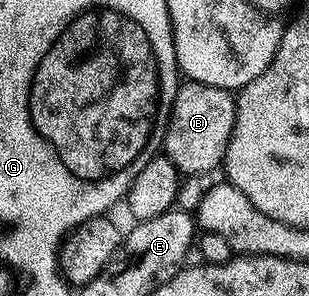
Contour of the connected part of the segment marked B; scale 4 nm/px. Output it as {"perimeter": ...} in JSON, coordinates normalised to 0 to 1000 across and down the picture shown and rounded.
{"perimeter":[[[628,277],[583,280],[553,348],[553,392],[528,453],[524,524],[540,527],[583,584],[683,581],[722,547],[725,507],[761,409],[761,324],[731,297],[693,297]]]}

